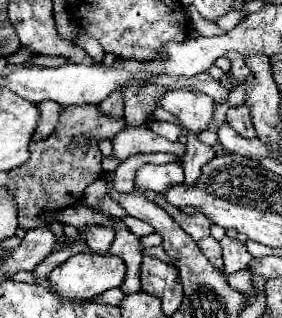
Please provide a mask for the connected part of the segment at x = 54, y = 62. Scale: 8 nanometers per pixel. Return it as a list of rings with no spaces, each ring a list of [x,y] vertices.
[[[36,56],[29,60],[26,65],[34,65],[40,66],[45,68],[57,68],[64,64],[66,64],[66,60],[63,58],[58,57],[51,57],[51,56]]]

